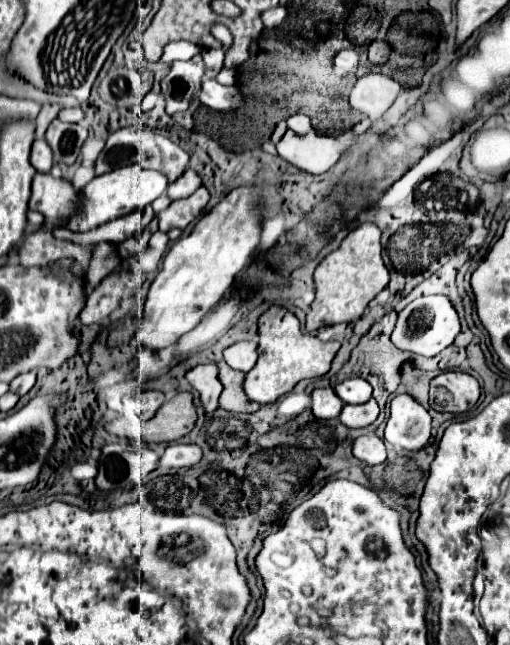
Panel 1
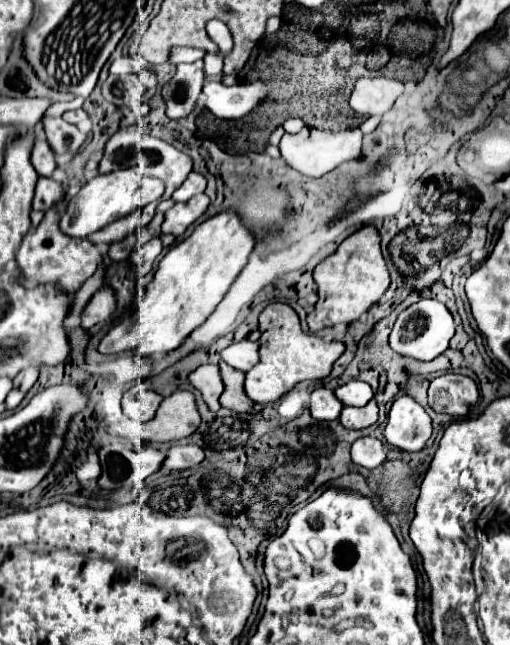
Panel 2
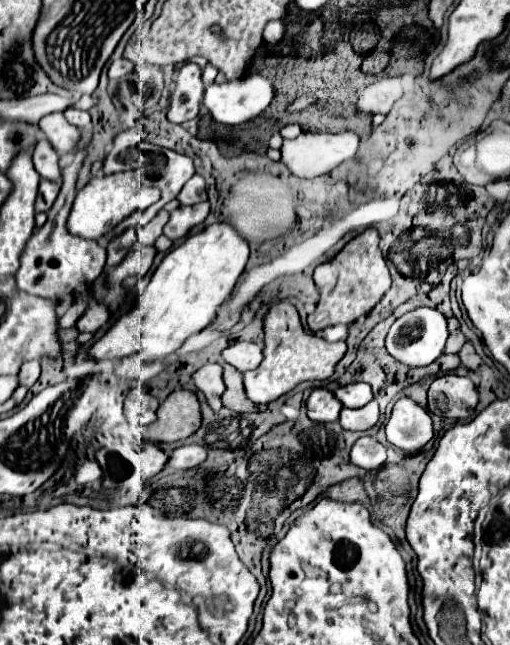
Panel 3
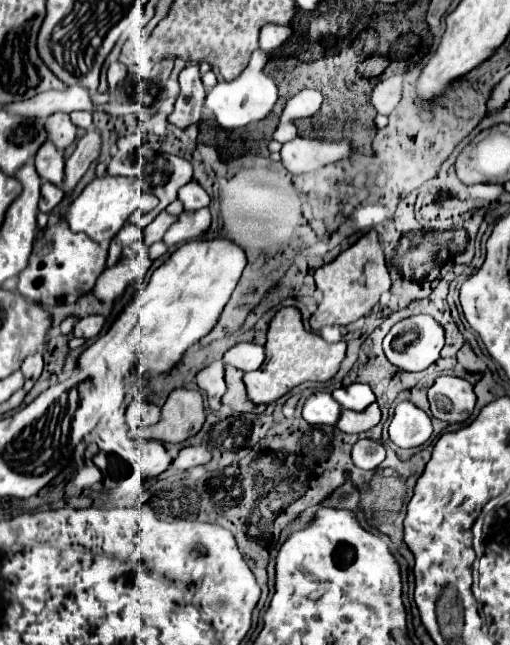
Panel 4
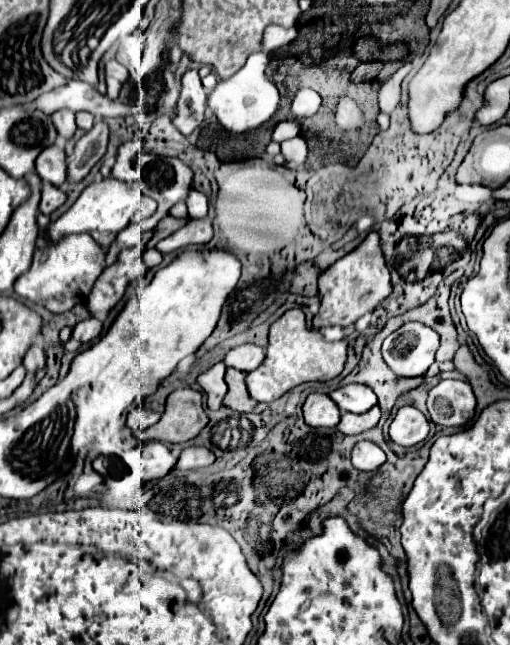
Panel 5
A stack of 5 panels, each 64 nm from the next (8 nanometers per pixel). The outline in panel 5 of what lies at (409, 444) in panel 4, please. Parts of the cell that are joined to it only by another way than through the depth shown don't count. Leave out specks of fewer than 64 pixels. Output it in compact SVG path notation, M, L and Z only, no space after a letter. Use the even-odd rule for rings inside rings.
M402 406L390 424L390 440L398 446L416 446L418 442L426 440L428 434L430 422L414 406Z

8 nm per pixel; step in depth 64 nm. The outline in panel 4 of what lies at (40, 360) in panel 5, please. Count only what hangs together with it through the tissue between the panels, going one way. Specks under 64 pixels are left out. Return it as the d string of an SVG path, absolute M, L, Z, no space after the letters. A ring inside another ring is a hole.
M40 352L34 354L34 356L28 356L24 360L24 364L22 364L24 378L26 380L36 380L40 376L40 372L42 372L42 366L44 366L44 362L42 362L42 354Z

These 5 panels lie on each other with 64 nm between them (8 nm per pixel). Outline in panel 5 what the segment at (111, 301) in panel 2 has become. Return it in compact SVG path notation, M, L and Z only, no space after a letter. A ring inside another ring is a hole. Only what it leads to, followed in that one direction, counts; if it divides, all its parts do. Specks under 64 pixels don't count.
M88 318L88 320L82 320L74 326L74 332L72 332L72 338L80 340L82 344L88 344L92 342L94 338L98 338L102 332L102 322L98 318Z

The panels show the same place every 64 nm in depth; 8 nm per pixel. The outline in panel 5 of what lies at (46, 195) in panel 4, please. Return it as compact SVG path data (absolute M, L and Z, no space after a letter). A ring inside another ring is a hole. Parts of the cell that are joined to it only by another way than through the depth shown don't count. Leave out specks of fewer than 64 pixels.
M44 182L44 186L42 186L42 200L40 200L40 212L48 216L48 214L52 214L58 206L62 206L64 202L66 202L66 194L64 194L60 188Z

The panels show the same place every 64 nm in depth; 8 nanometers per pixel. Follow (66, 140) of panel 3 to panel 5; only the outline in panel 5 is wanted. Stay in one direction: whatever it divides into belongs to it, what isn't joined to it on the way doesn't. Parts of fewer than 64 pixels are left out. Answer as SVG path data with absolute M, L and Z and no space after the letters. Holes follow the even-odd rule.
M60 110L60 112L54 112L52 114L52 124L56 126L56 132L58 132L58 140L56 144L64 144L66 140L70 140L76 132L76 122L74 122L74 114L68 112L68 110Z

